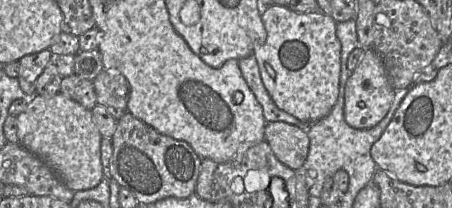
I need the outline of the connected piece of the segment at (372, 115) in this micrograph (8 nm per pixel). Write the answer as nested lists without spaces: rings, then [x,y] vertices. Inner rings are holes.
[[[373,47],[366,49],[360,63],[350,74],[345,86],[345,121],[355,129],[373,128],[390,110],[395,91],[396,90],[391,84],[387,70],[378,53]]]

